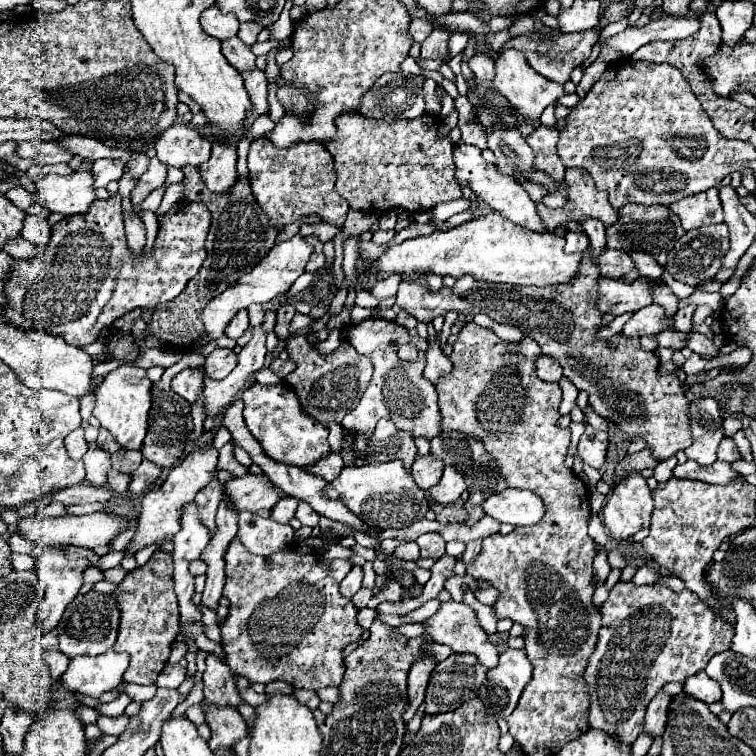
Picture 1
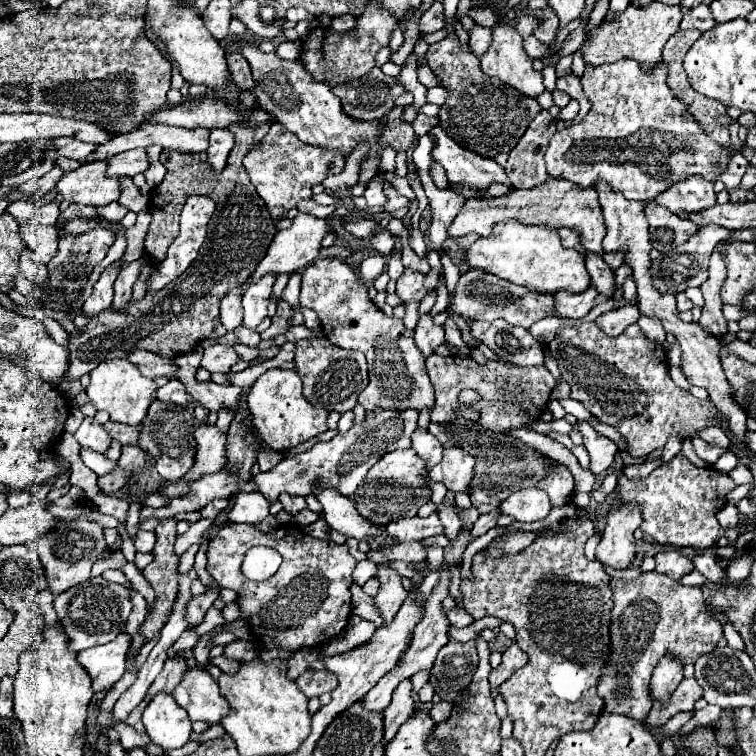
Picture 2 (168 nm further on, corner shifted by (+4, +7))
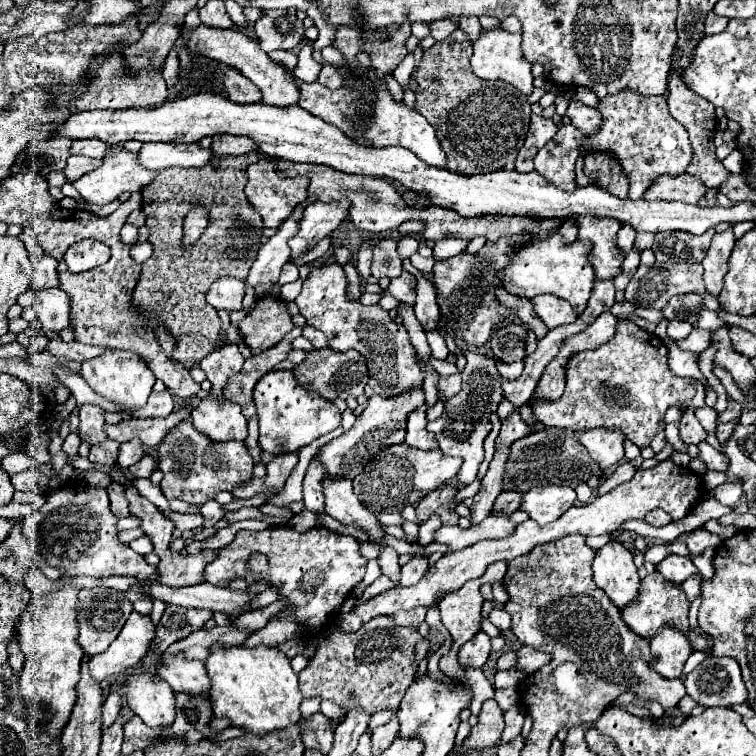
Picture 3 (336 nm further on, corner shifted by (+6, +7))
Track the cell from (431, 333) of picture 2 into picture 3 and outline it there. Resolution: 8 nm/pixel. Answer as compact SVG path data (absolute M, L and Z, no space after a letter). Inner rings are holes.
M418 276L414 312L416 312L416 318L426 332L436 330L436 324L440 318L440 310L436 304L436 290L434 290L432 282L428 282L424 276Z

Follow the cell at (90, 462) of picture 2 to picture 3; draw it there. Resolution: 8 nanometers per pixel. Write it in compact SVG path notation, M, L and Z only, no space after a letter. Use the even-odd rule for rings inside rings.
M68 434L68 438L64 440L64 444L62 444L62 450L70 456L70 458L76 458L78 456L78 446L80 446L80 438L78 438L78 434Z

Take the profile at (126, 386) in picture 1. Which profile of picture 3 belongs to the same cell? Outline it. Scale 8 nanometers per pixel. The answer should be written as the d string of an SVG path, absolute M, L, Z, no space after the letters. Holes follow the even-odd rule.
M106 350L98 358L84 360L82 368L80 368L80 376L88 382L88 386L96 394L114 402L118 406L118 414L122 414L124 418L140 408L144 408L144 404L148 402L148 396L152 392L152 384L156 382L154 374L148 370L148 366L136 354L126 352L126 350Z

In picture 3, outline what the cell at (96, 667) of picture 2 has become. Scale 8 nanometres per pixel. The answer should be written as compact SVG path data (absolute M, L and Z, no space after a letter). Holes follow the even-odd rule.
M132 614L124 624L118 638L96 656L90 656L88 666L94 680L104 682L112 676L122 674L126 668L134 666L138 660L144 658L150 640L154 638L154 624L150 616Z

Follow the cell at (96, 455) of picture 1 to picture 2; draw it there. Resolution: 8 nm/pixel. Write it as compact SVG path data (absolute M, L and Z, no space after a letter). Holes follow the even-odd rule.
M92 418L82 420L74 438L78 440L80 446L86 446L86 448L96 450L96 452L106 452L110 442L112 442L110 434L100 424L92 424Z

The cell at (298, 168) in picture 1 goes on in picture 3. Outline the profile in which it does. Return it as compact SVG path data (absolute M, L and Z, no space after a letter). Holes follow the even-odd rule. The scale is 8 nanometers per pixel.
M260 158L256 164L250 164L246 168L248 174L248 184L246 184L246 196L250 204L262 214L264 224L268 228L278 228L292 212L296 204L302 204L306 200L306 188L308 188L308 178L306 176L296 176L288 178L286 174L278 172L278 158L266 160Z

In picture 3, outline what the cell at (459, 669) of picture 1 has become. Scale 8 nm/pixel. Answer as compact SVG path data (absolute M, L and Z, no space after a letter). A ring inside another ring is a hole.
M480 630L472 640L468 640L460 652L458 652L458 664L470 666L470 668L480 668L488 660L490 654L490 638Z

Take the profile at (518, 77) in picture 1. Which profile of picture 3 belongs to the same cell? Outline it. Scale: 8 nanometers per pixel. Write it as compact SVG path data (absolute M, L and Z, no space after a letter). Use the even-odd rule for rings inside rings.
M502 28L482 32L480 40L474 42L474 54L470 58L472 72L480 78L486 78L486 80L504 80L504 82L512 84L514 88L518 88L520 92L532 94L532 90L534 90L534 84L532 84L534 78L532 78L532 72L530 72L532 64L522 56L520 42L522 42L520 34L510 34Z

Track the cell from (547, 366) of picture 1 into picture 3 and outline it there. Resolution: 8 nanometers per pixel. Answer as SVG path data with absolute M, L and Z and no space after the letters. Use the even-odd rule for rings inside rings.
M506 324L492 332L490 336L490 348L496 358L502 362L516 362L524 360L526 356L526 328L520 328L522 324Z

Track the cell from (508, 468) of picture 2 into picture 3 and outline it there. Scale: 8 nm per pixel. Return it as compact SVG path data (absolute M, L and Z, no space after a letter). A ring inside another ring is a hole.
M548 428L542 432L534 432L522 440L516 440L510 446L502 490L528 492L534 486L546 486L546 484L562 484L576 488L580 482L586 482L590 476L602 476L602 470L590 458L588 450L574 438L572 430Z

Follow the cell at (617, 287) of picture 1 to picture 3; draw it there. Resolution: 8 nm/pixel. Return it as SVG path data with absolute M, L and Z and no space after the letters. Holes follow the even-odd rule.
M540 294L532 298L532 304L536 308L536 314L544 320L544 324L552 330L562 324L570 324L578 318L576 310L570 308L570 304L562 298L556 298L552 294Z

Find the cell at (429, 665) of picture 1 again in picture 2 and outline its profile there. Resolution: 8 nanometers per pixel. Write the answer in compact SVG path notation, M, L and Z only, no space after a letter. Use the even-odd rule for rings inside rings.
M402 680L394 694L392 704L384 710L384 744L388 744L398 728L408 720L410 712L414 712L414 700L412 700L412 680Z

